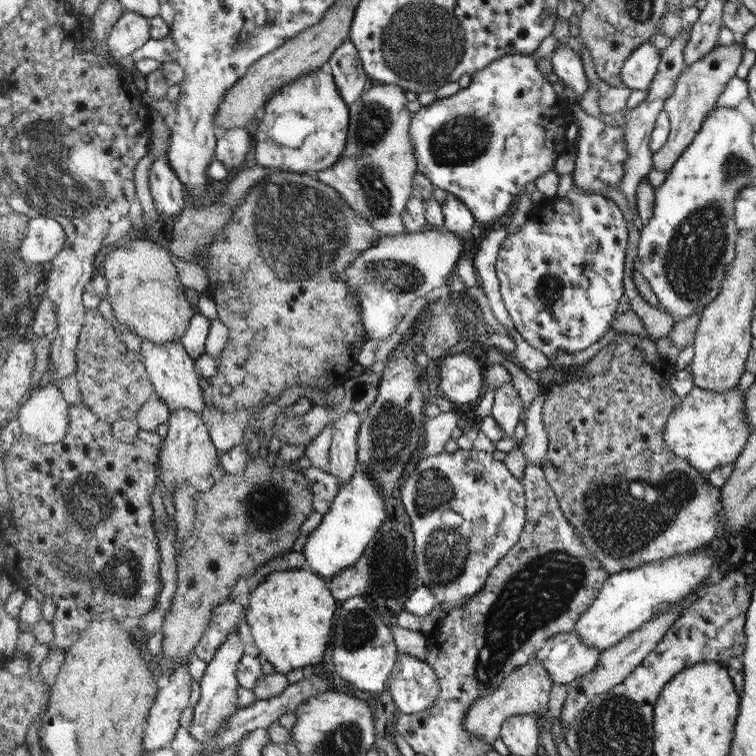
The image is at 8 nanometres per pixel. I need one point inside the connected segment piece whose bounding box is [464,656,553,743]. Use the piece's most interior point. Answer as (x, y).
(526, 690)

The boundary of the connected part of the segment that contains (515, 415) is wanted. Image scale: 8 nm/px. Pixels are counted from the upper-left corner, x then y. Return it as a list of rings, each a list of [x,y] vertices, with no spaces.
[[[513,383],[503,384],[495,390],[491,416],[503,430],[503,437],[514,437],[522,411],[523,402]]]

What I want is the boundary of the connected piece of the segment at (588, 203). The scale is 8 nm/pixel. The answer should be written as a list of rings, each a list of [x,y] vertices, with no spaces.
[[[572,188],[564,197],[541,199],[529,214],[531,225],[508,236],[498,252],[495,270],[500,294],[514,328],[536,350],[554,363],[559,352],[575,355],[590,348],[613,324],[616,308],[624,296],[622,256],[626,264],[628,228],[620,208],[601,194],[585,194]]]

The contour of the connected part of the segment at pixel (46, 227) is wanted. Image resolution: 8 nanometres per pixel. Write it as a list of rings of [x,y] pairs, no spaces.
[[[40,216],[29,222],[29,232],[20,248],[27,264],[44,264],[66,249],[69,240],[66,228],[58,220]]]

